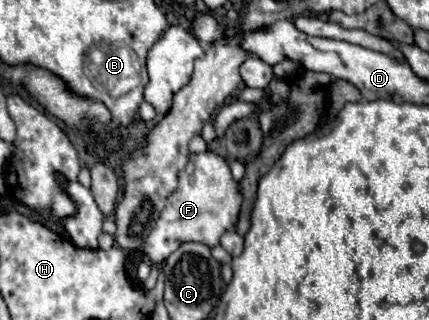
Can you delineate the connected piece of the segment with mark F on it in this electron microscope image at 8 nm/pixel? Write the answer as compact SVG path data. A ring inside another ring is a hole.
M212 151L194 153L190 155L186 169L180 173L178 189L168 197L168 203L160 219L156 221L156 227L152 229L152 235L148 235L144 253L154 265L162 265L168 255L172 255L172 251L176 251L176 247L180 247L182 243L196 241L208 247L216 247L220 245L220 237L236 227L240 205L240 183L232 177L228 161Z

